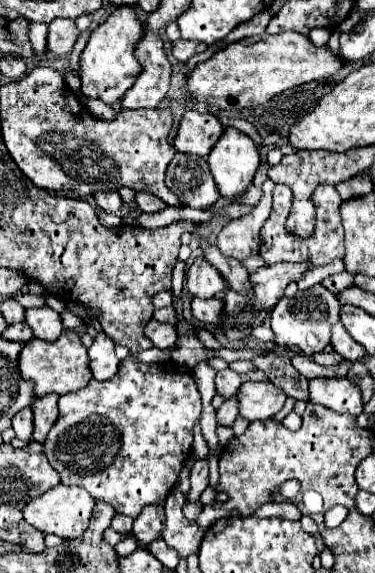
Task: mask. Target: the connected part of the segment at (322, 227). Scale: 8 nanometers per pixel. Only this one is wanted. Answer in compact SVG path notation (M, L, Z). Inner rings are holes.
M276 184L274 192L272 192L272 212L268 216L268 220L264 222L264 226L260 228L260 256L266 260L266 264L278 264L278 262L312 262L314 266L326 266L336 258L344 258L344 230L342 230L342 222L340 222L340 204L342 198L336 192L334 186L319 186L313 193L313 202L316 206L316 226L315 231L306 240L300 240L296 236L292 236L286 228L284 222L288 218L290 212L290 204L292 204L292 192L288 186L284 184Z

